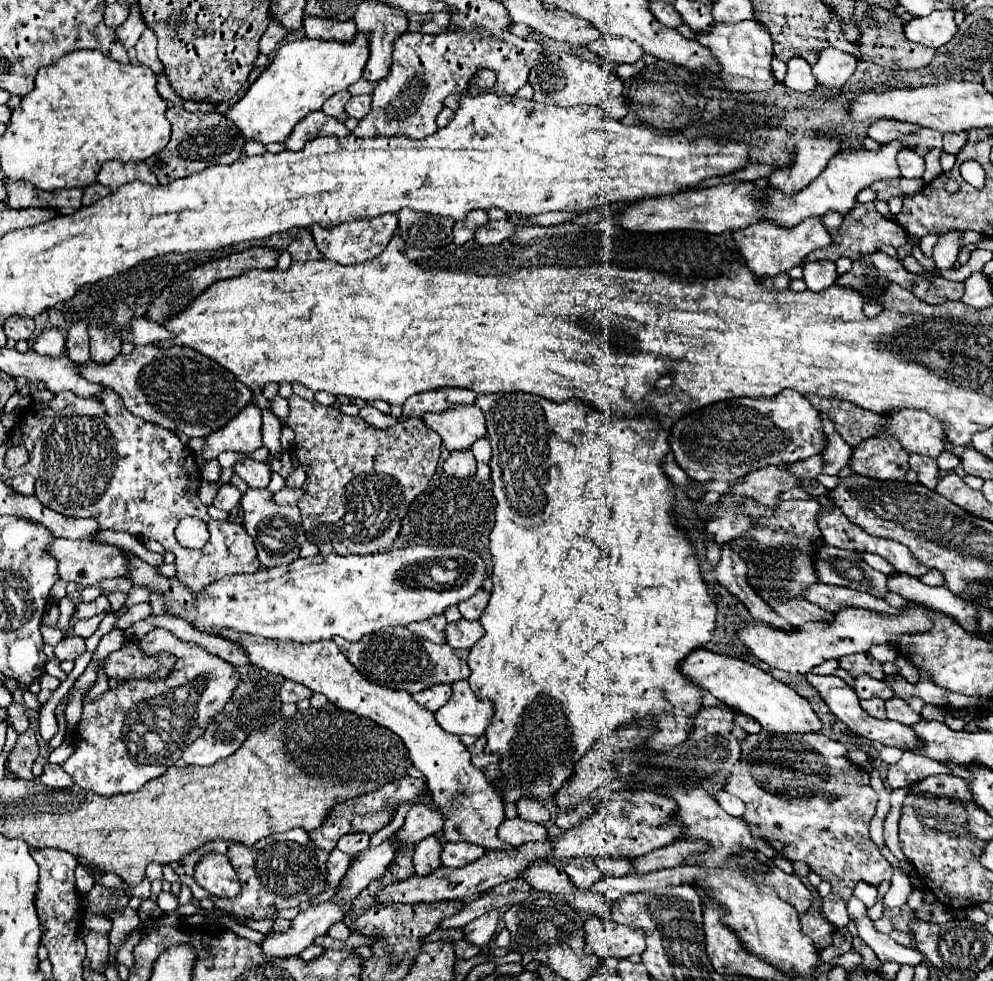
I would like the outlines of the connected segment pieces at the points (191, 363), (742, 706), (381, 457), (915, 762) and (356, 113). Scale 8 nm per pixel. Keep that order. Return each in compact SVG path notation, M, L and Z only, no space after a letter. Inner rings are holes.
M136 346L128 356L120 354L106 366L94 362L90 362L90 366L82 366L82 376L116 390L134 416L146 418L148 422L172 432L184 432L190 438L204 438L220 430L252 402L252 390L238 382L226 368L182 346L168 350Z
M698 648L698 650L692 650L682 660L680 672L688 680L698 684L702 690L714 694L718 700L722 700L732 710L758 720L760 726L768 732L804 734L804 732L818 732L822 726L820 718L814 714L810 704L802 696L798 696L790 686L786 686L784 682L776 680L774 676L770 676L768 672L756 668L754 664L746 660L732 658L726 654L716 654L716 652L710 652L708 648Z
M290 396L288 426L296 432L292 450L302 464L308 464L308 480L302 486L306 494L298 502L302 510L302 526L312 544L320 548L320 554L376 554L386 552L398 538L402 516L414 502L414 498L426 490L428 480L436 472L442 440L436 432L424 426L420 418L406 418L392 428L376 430L368 426L360 416L348 416L332 406L308 402L300 396Z
M904 752L900 762L890 764L888 768L888 784L890 788L904 788L916 780L922 780L932 774L950 774L940 762L934 762L926 756Z
M362 94L362 96L352 96L348 102L346 102L346 112L348 116L352 118L364 118L366 114L370 114L370 102L372 98L368 94Z

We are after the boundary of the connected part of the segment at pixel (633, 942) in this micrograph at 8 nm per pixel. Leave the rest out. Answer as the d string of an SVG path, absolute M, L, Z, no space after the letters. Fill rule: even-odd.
M588 918L584 922L586 930L586 952L598 954L600 958L628 958L632 954L642 954L646 948L646 932L632 930L626 924L608 922L602 918Z

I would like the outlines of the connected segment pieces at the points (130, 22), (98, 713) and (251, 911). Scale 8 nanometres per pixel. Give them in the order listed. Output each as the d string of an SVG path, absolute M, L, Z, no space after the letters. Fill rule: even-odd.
M134 4L134 6L130 6L130 16L126 18L126 22L116 28L116 34L118 34L118 38L122 38L124 46L135 46L144 30L146 30L146 24L142 22L140 8L138 8L138 4Z
M150 630L150 634L140 640L140 648L148 654L172 652L178 658L172 674L160 682L128 680L124 684L118 684L118 688L110 688L98 700L84 702L82 718L74 732L74 754L62 764L62 768L74 778L74 784L84 790L92 788L96 794L102 796L136 792L148 780L162 776L182 756L182 752L204 734L206 726L214 720L218 712L222 712L240 682L240 672L230 666L230 662L198 648L198 644L180 642L168 630Z
M294 828L288 832L280 832L280 834L270 834L252 846L242 846L236 842L224 842L224 840L210 842L198 850L194 850L186 858L172 862L170 868L180 876L182 884L186 884L192 890L196 900L212 898L216 908L226 910L234 916L264 920L264 918L270 918L278 910L298 908L302 902L308 902L312 896L322 894L328 888L326 886L328 856L330 854L326 850L322 850L322 848L314 846L314 842L310 842L306 830ZM210 852L228 856L232 868L236 870L236 874L242 882L242 890L238 896L214 898L214 896L206 894L206 890L202 890L202 886L198 886L198 882L194 882L194 862L198 862L198 858L202 858L202 854L210 854Z

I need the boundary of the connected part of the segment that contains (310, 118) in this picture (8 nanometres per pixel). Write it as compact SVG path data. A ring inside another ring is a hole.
M316 110L314 114L308 114L302 122L298 122L290 138L286 140L286 148L300 150L304 148L306 140L310 140L310 136L340 136L342 138L346 134L350 134L350 130L344 126L344 122L324 114L322 110Z

